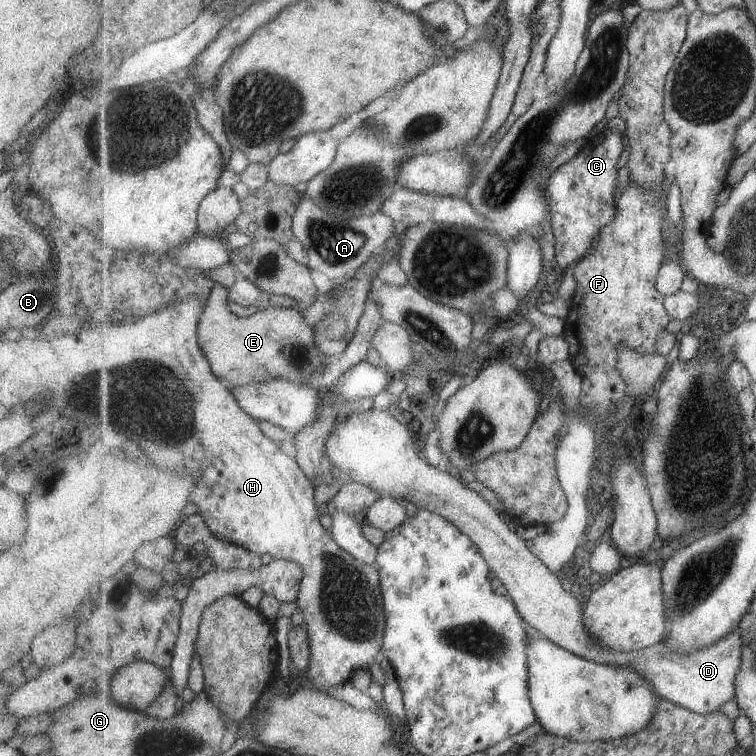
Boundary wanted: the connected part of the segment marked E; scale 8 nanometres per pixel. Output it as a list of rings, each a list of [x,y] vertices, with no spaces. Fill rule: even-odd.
[[[215,283],[198,326],[202,351],[214,373],[234,386],[271,379],[311,384],[312,377],[326,367],[327,360],[324,361],[326,356],[316,343],[316,328],[305,322],[303,311],[269,306],[250,317],[240,317],[228,309],[229,294],[223,283]]]

